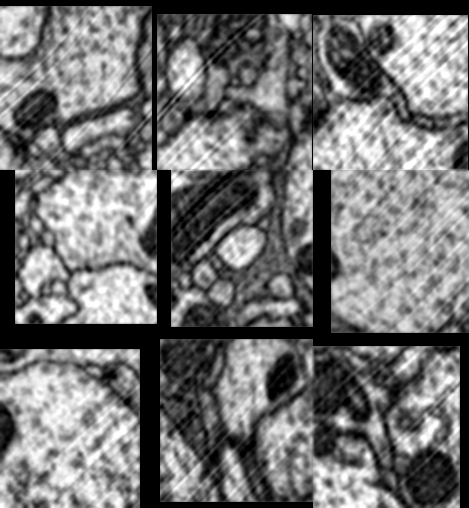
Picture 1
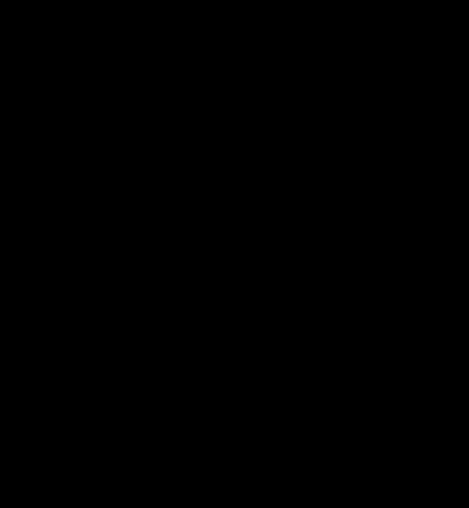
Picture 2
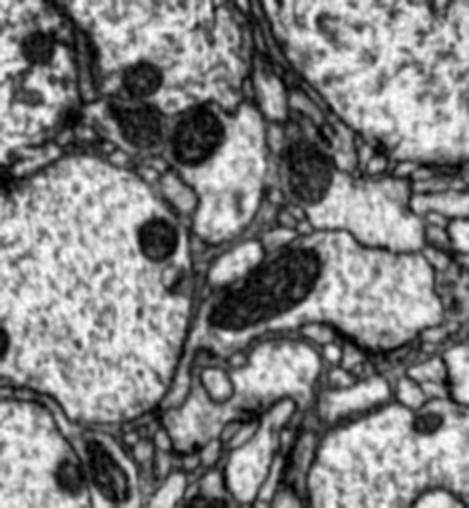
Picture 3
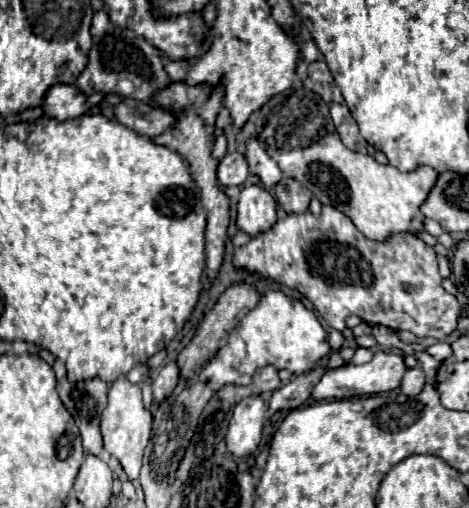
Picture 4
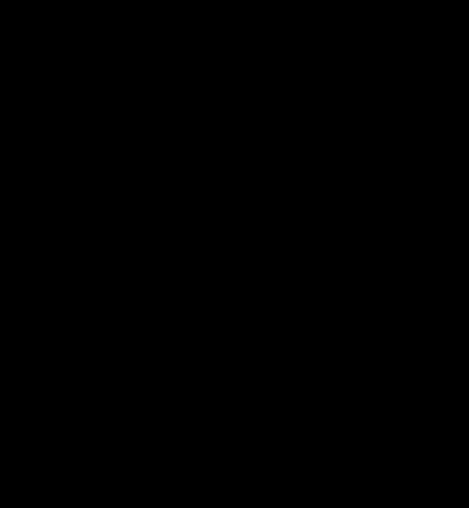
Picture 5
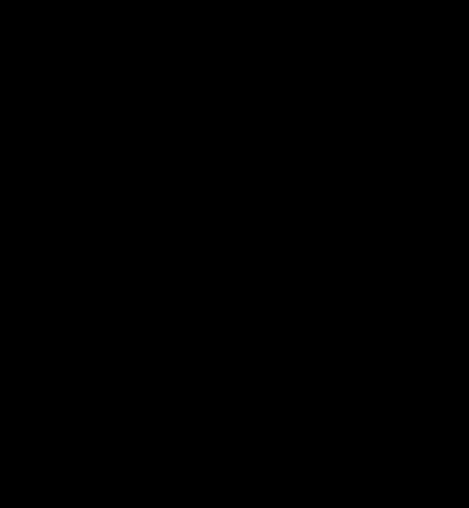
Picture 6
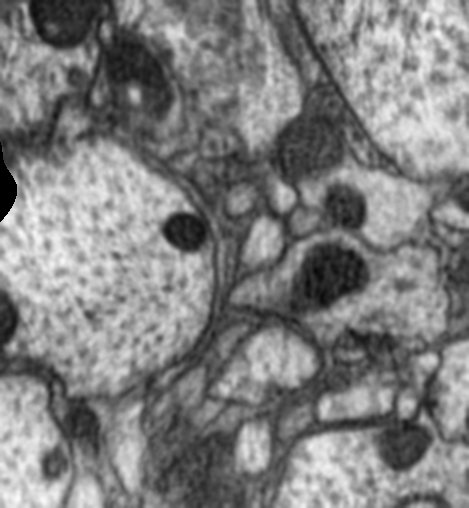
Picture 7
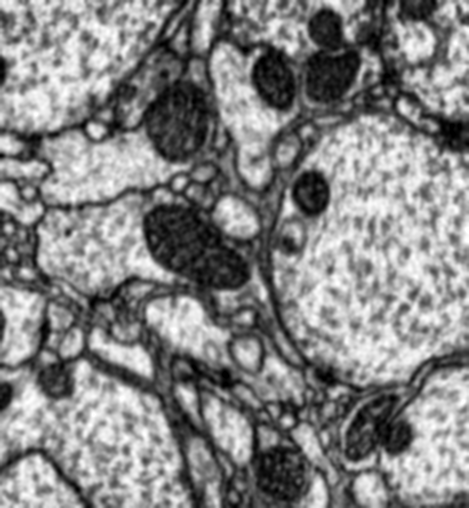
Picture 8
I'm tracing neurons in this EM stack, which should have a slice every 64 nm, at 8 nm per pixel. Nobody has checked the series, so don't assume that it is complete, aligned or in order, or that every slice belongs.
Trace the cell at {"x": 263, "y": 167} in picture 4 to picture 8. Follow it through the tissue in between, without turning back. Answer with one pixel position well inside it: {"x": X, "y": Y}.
{"x": 202, "y": 175}

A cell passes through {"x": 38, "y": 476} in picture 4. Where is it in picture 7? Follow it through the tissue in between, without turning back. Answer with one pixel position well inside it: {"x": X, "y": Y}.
{"x": 4, "y": 458}

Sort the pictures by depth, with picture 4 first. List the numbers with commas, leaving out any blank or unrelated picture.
4, 7, 1, 8, 3

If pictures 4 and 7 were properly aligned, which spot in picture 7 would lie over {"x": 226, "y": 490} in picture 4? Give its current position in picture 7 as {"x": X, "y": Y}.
{"x": 234, "y": 503}

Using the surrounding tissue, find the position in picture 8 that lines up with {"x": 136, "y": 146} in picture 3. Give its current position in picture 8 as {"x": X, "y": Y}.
{"x": 328, "y": 102}

